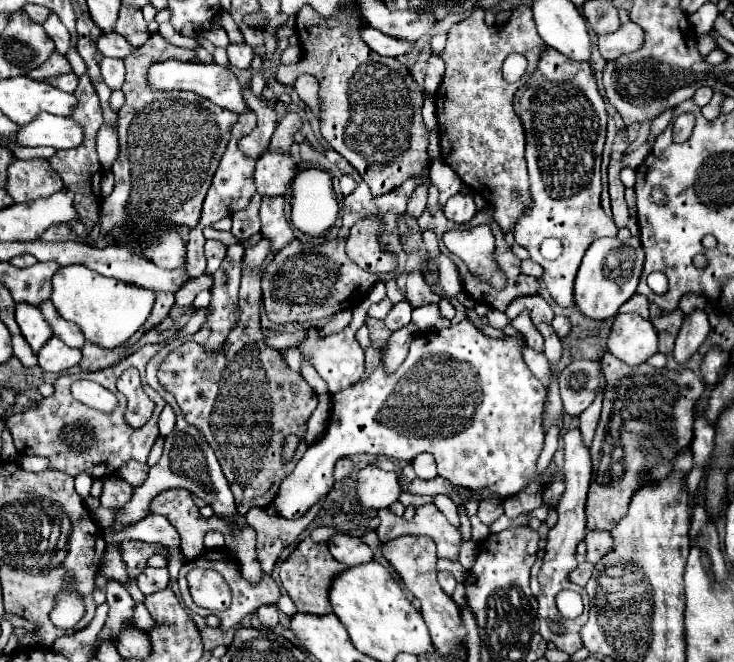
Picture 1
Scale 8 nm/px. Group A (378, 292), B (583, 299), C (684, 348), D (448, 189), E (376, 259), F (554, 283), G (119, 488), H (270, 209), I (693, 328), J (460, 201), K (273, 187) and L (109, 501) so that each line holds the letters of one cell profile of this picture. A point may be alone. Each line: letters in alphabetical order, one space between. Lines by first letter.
A
B
C I
D
E
F
G L
H
J
K

